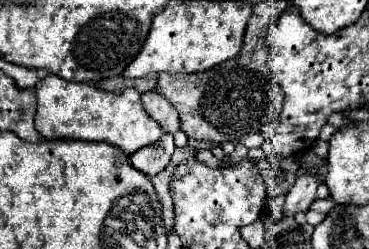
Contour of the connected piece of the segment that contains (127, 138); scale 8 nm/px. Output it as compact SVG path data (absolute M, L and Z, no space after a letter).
M46 76L36 84L38 110L36 110L36 130L46 140L88 140L88 142L108 142L120 148L126 156L134 154L142 146L154 144L162 132L158 124L148 120L144 108L140 108L140 92L132 88L116 94L94 88L92 84L76 84L60 80L58 76Z

